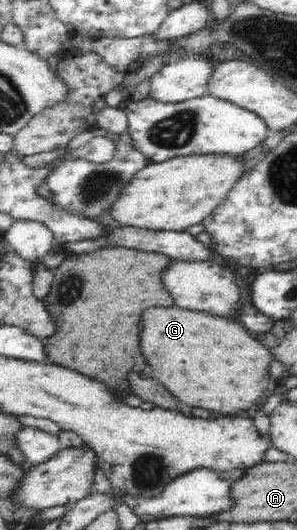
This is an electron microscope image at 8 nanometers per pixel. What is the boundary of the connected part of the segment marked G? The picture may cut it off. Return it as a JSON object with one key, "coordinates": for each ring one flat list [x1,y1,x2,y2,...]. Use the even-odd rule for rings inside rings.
{"coordinates":[[153,307,143,313,143,331,141,331,141,351,146,363,152,367,151,376,169,393,192,407,202,407,225,416,237,416,252,413,265,398,273,385,269,378,271,350,262,345,236,319,215,317,208,313,189,313,179,307]]}

